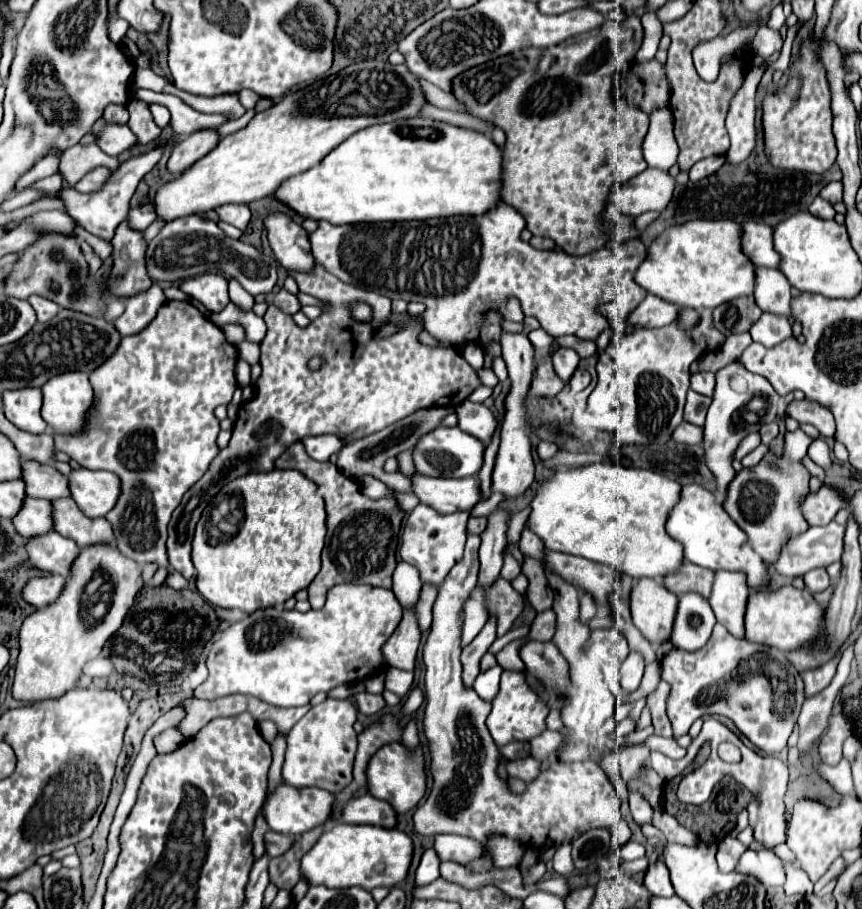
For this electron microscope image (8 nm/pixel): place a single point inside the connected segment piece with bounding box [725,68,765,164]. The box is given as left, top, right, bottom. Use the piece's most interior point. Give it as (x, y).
(739, 123)

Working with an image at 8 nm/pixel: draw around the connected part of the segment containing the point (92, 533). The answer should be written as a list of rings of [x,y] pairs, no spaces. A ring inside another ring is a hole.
[[[71,498],[51,500],[53,530],[71,538],[79,548],[91,544],[115,544],[113,530],[105,518],[87,518]]]

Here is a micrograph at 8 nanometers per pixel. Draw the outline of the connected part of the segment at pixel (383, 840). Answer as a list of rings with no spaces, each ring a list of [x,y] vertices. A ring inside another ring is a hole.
[[[337,822],[329,830],[325,830],[319,840],[313,844],[309,852],[301,858],[301,876],[311,884],[325,884],[329,888],[351,888],[361,886],[365,890],[373,890],[377,886],[395,886],[399,884],[409,870],[413,856],[411,838],[397,828],[377,828],[377,826],[361,826],[361,824],[345,824]],[[383,862],[385,872],[377,874],[375,864]]]

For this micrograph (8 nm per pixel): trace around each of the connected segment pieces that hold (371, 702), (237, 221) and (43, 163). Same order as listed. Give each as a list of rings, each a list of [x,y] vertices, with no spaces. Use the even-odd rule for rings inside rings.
[[[357,694],[355,704],[361,714],[377,714],[385,708],[385,700],[381,694]]]
[[[225,204],[225,206],[219,206],[215,212],[219,214],[219,218],[223,222],[233,224],[239,230],[245,230],[249,224],[249,218],[251,218],[251,212],[245,204]]]
[[[51,154],[43,156],[43,158],[35,164],[33,170],[29,170],[25,176],[21,176],[21,180],[17,182],[19,192],[25,190],[25,188],[27,188],[29,184],[33,184],[35,180],[41,180],[41,178],[45,178],[45,176],[49,176],[49,174],[55,174],[57,168],[59,168],[59,158],[55,158],[55,156],[51,156]]]

